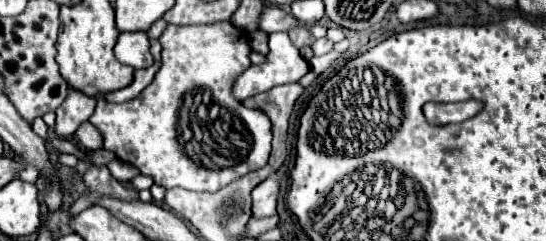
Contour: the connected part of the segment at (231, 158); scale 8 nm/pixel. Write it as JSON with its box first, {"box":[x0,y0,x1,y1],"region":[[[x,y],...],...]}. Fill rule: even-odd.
{"box":[91,23,271,191],"region":[[[231,23],[211,25],[169,25],[159,37],[163,45],[163,67],[157,71],[151,85],[127,103],[107,103],[97,97],[97,109],[91,123],[103,133],[103,149],[113,151],[121,161],[135,165],[143,175],[155,179],[165,189],[183,187],[189,191],[219,191],[231,181],[263,167],[271,153],[271,121],[263,111],[247,109],[231,95],[235,77],[251,65],[249,35]]]}

